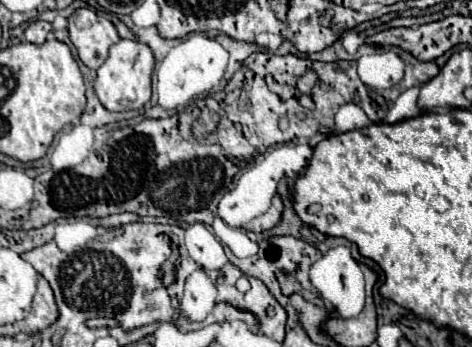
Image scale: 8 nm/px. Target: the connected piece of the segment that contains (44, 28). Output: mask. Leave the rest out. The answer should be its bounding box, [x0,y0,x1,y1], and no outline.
[25,20,51,44]

